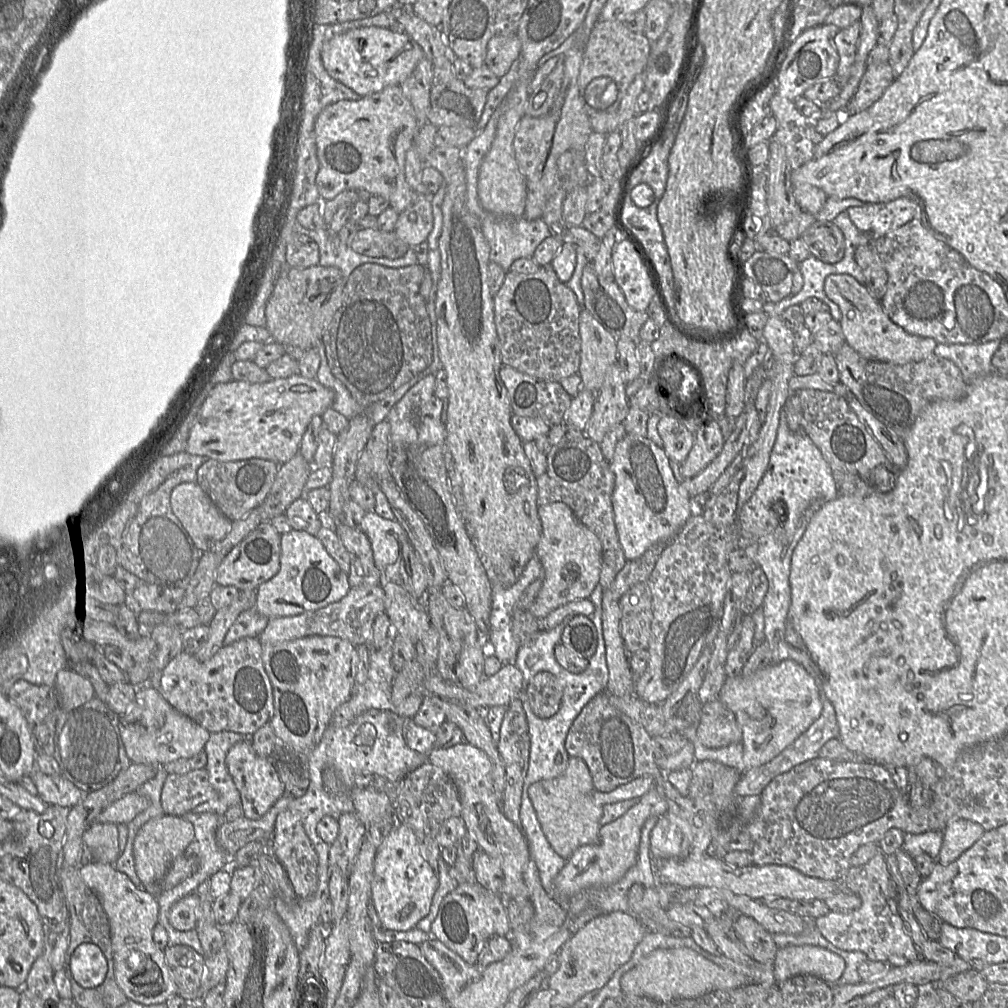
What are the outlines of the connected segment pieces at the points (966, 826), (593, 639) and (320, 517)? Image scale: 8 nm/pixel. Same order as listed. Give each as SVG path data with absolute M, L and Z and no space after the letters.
M954 819L943 830L943 842L936 861L947 865L955 861L985 833L984 828L971 820Z
M576 615L567 620L560 644L589 659L597 649L598 634L589 617Z
M304 496L296 499L284 514L293 530L306 531L314 536L323 526L331 530L335 527L335 520L330 517L330 514L316 513Z

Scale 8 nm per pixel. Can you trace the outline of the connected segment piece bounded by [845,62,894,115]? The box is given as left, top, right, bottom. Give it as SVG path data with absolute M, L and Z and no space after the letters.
M889 62L867 64L857 91L845 109L845 114L853 115L869 108L893 81L894 74Z

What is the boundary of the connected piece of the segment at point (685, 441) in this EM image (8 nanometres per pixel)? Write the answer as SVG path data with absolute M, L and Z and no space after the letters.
M661 416L657 429L663 441L662 449L676 463L683 463L694 444L694 435L677 419Z

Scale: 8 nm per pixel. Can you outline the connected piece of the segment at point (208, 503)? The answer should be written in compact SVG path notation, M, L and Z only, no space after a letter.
M182 483L170 496L173 513L197 548L207 551L230 531L232 521L225 517L197 483Z

